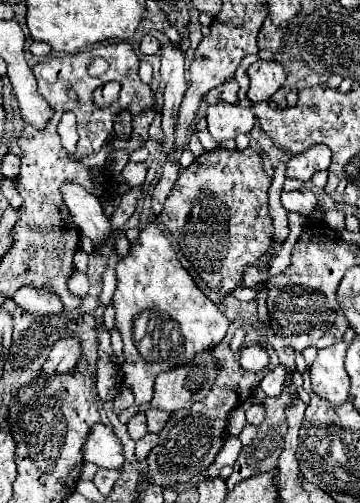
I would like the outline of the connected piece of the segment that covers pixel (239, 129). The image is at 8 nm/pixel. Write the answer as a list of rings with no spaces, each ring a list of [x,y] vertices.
[[[219,101],[215,105],[209,105],[207,109],[207,125],[209,133],[215,137],[215,141],[227,141],[235,139],[239,133],[249,133],[255,125],[255,115],[249,107],[243,105],[231,105],[225,101]]]

